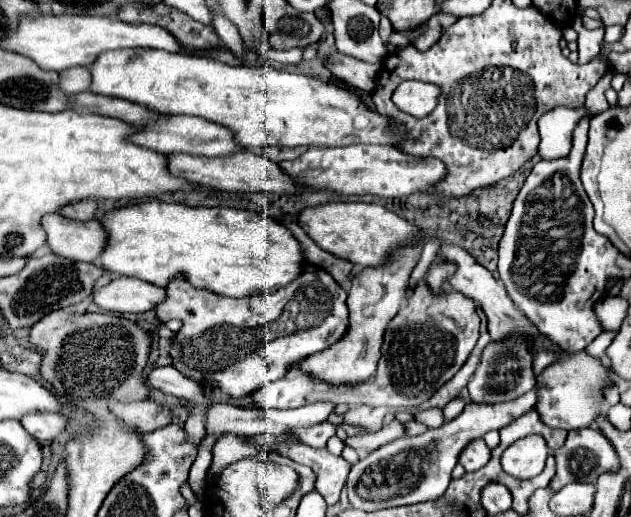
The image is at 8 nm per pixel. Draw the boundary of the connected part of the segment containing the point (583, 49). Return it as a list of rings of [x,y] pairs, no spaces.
[[[576,16],[571,23],[571,27],[578,33],[578,54],[580,58],[577,64],[590,62],[601,50],[601,43],[604,38],[605,27],[588,30],[581,23],[581,17]]]

